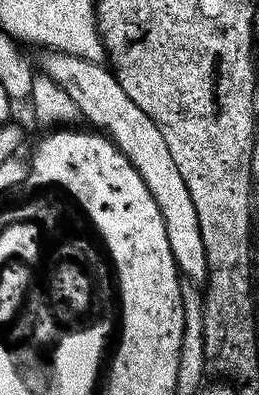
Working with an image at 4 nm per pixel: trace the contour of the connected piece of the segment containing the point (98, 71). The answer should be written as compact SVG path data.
M53 50L44 59L43 74L51 77L74 101L81 116L89 119L93 128L99 129L119 147L122 154L138 169L142 181L146 181L146 189L150 189L150 197L158 205L158 213L162 213L162 221L166 225L166 237L170 241L170 249L174 253L174 261L185 280L193 279L196 285L203 284L208 278L206 265L206 245L202 245L202 229L198 229L198 213L194 213L194 201L190 201L190 189L186 189L186 181L178 174L174 165L174 157L170 157L170 149L166 149L166 140L158 133L158 125L126 97L122 85L118 85L116 76L103 62L92 63L88 59L79 59L63 51Z

